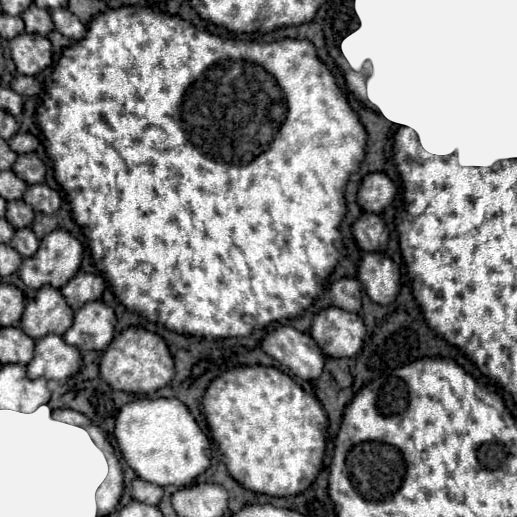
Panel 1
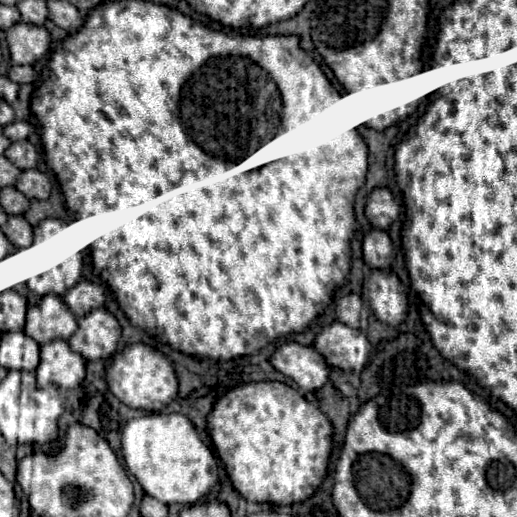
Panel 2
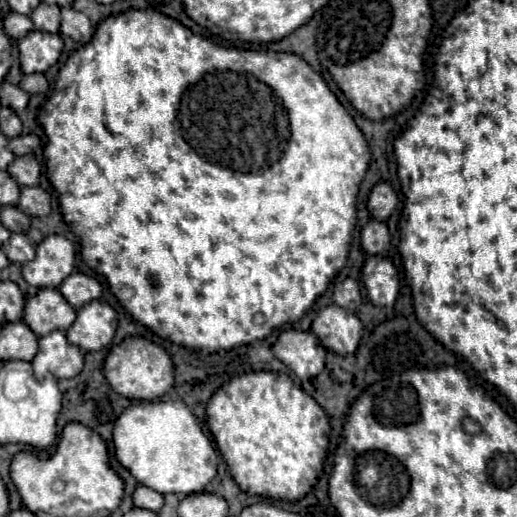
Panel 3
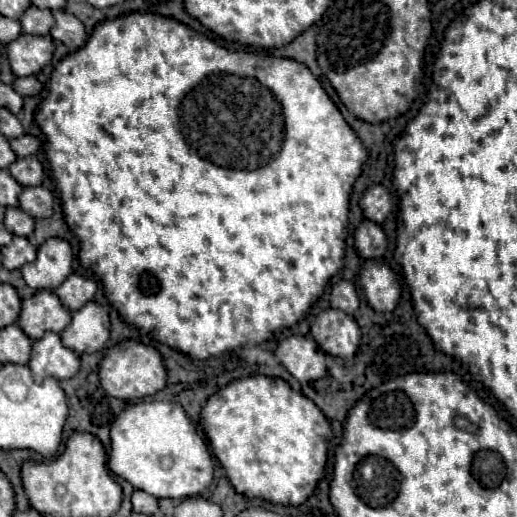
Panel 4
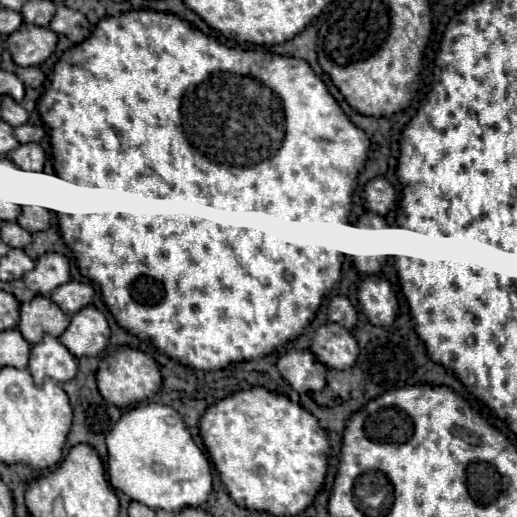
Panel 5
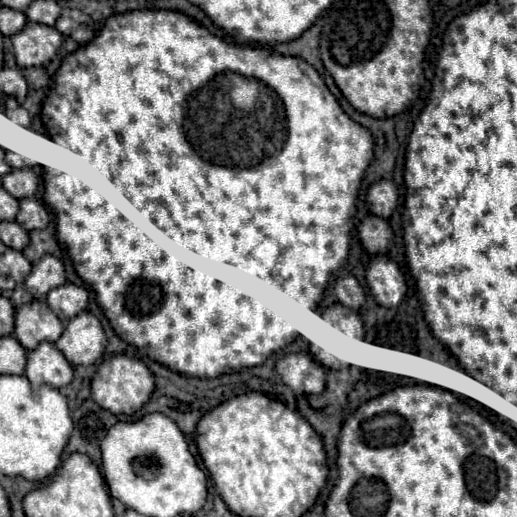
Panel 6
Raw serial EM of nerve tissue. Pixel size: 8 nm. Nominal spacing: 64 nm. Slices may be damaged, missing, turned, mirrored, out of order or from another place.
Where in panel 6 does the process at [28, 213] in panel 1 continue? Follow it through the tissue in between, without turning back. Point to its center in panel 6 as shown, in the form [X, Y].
[15, 238]

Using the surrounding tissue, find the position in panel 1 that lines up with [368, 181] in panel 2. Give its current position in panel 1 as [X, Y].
[361, 169]

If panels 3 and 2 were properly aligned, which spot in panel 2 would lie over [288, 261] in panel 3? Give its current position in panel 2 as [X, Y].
[287, 271]

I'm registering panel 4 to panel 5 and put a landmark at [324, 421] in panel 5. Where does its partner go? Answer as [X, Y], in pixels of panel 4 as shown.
[326, 412]

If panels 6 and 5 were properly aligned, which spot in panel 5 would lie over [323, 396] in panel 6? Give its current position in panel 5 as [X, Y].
[327, 395]

